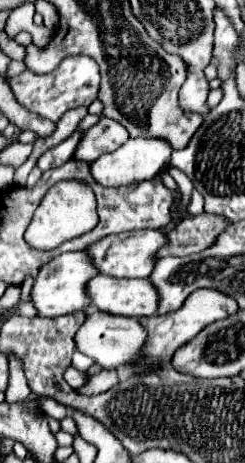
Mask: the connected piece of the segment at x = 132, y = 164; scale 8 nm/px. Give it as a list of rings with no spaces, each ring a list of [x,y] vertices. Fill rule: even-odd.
[[[147,137],[129,139],[117,151],[101,155],[97,161],[93,161],[91,175],[97,183],[101,183],[105,187],[117,187],[117,185],[129,185],[129,183],[153,179],[161,171],[167,169],[171,153],[173,153],[173,147],[171,147],[171,143],[167,143],[167,139],[147,139]]]

